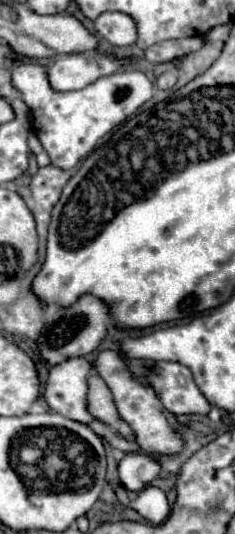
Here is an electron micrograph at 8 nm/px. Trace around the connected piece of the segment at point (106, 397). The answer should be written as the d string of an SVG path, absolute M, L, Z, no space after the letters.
M92 369L88 375L88 409L96 419L114 427L128 441L136 439L134 431L120 419L114 399L112 399L112 393L96 369Z

